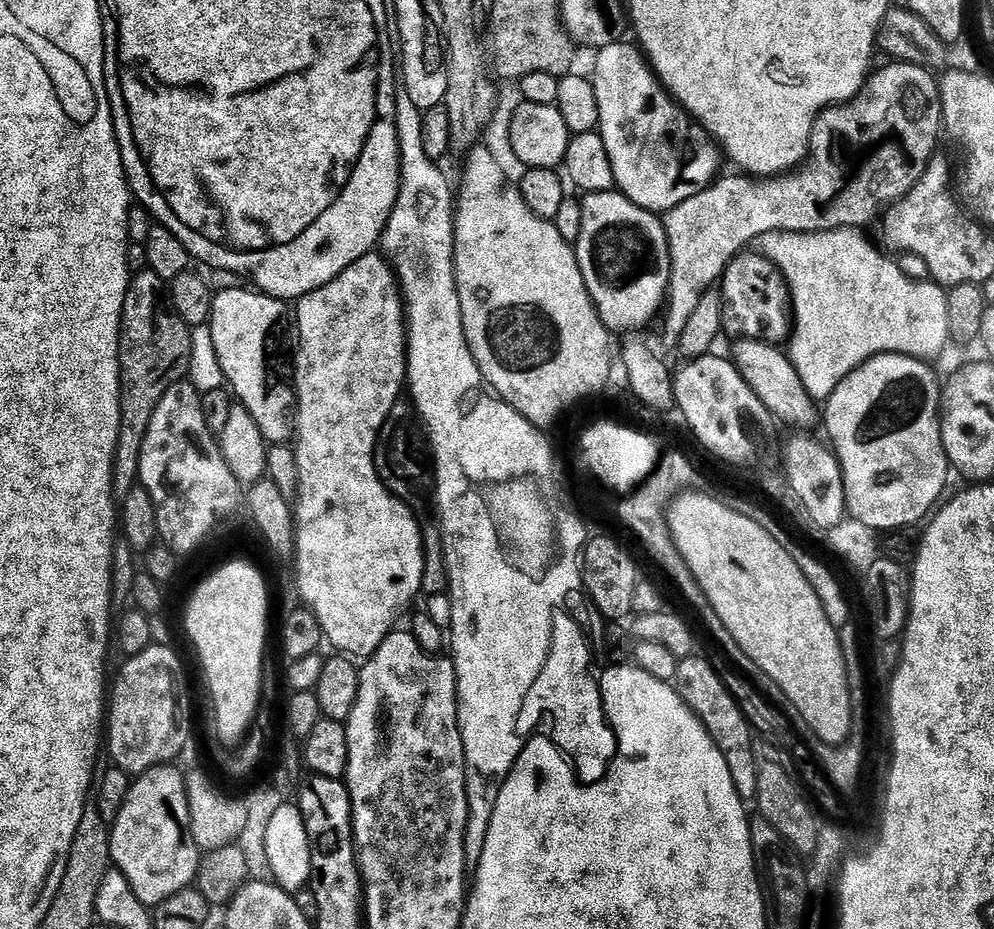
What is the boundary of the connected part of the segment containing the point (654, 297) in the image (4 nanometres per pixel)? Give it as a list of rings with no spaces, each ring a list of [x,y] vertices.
[[[619,190],[611,192],[589,192],[583,197],[582,204],[582,230],[578,235],[578,240],[574,244],[576,249],[576,261],[582,270],[582,278],[586,282],[586,288],[594,306],[600,315],[600,321],[607,326],[609,332],[619,334],[619,332],[636,332],[639,328],[644,328],[656,316],[656,311],[663,309],[666,304],[668,289],[672,286],[672,251],[668,245],[668,235],[664,229],[663,219],[657,213],[648,212],[642,206],[630,202],[624,193]]]

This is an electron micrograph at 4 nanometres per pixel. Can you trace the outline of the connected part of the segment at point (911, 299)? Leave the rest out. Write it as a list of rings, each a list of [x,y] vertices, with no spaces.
[[[839,228],[814,234],[771,232],[762,241],[763,255],[772,259],[788,279],[794,309],[794,331],[790,337],[792,365],[817,402],[827,402],[830,394],[838,390],[842,378],[875,356],[897,352],[899,356],[932,362],[950,342],[949,293],[935,282],[911,280],[903,273],[901,265],[891,260],[891,255],[883,256],[874,245],[868,244],[864,234],[858,228]]]

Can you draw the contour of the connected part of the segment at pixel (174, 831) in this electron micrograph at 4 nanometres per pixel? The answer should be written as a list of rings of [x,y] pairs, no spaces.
[[[128,796],[110,828],[110,860],[130,882],[132,893],[145,904],[155,906],[174,898],[179,892],[193,887],[202,867],[202,849],[196,844],[186,816],[181,807],[180,796]]]

